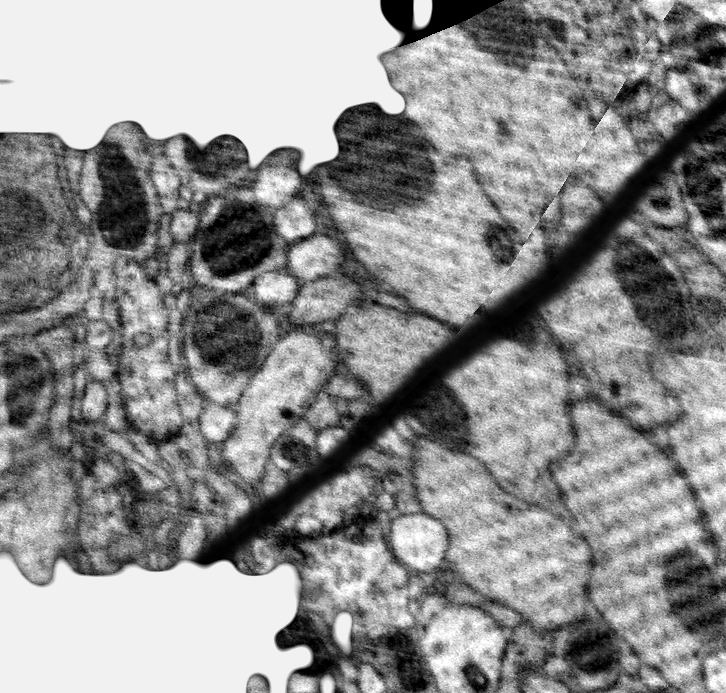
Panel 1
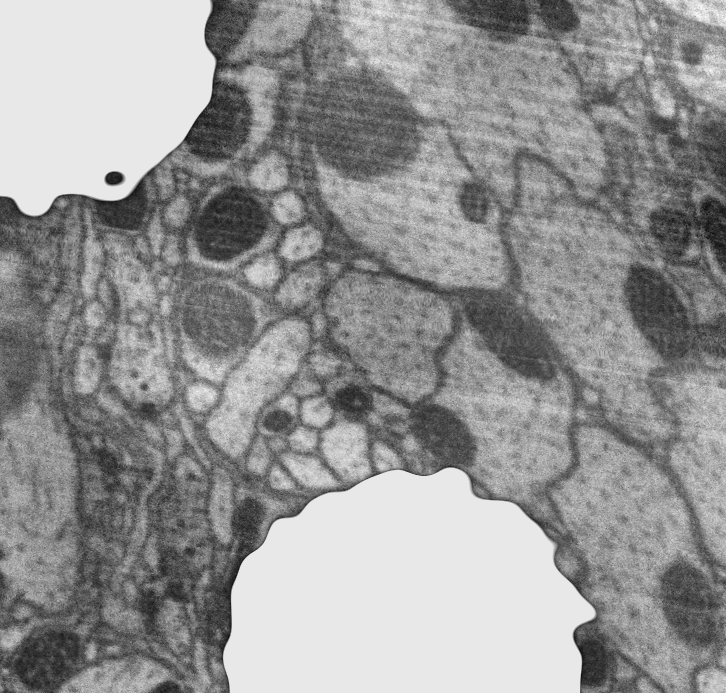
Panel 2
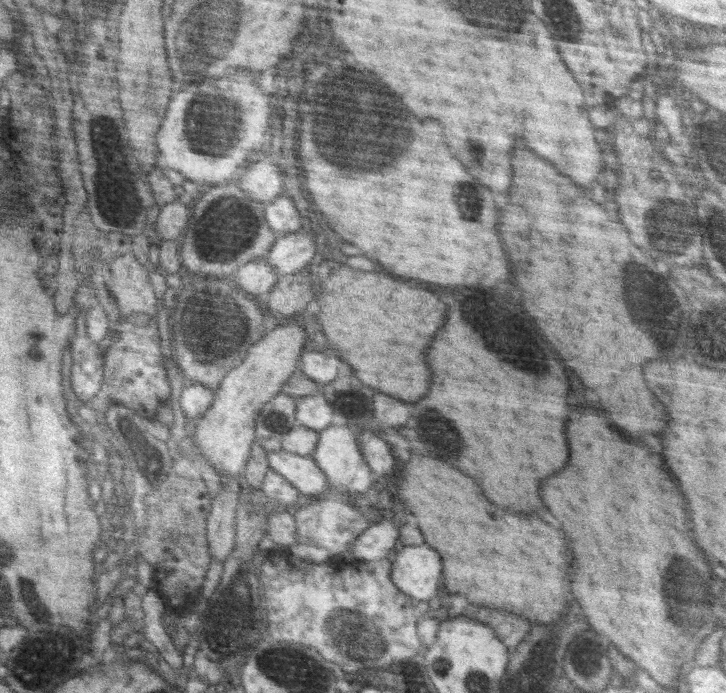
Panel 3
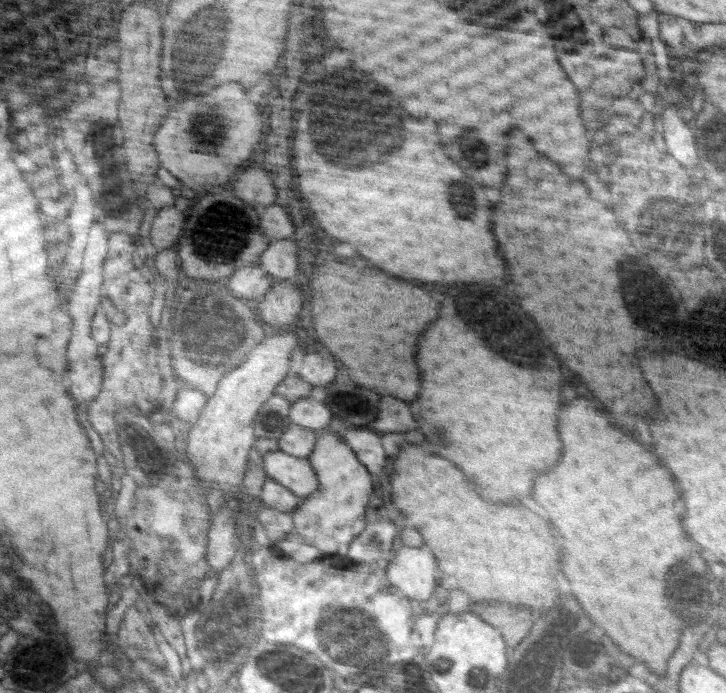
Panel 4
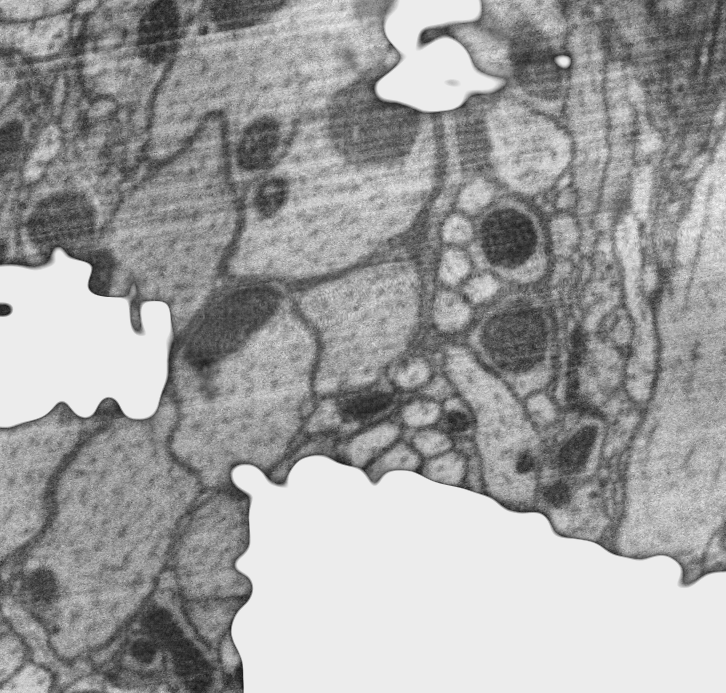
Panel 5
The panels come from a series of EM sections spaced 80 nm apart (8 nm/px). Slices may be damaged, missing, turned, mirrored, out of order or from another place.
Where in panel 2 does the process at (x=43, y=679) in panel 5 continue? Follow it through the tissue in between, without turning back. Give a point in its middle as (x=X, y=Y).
(x=720, y=692)

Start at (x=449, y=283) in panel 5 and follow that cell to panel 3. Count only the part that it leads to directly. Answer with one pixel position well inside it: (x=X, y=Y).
(x=291, y=254)

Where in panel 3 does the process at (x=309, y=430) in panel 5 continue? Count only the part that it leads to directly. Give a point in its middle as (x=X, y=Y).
(x=389, y=413)

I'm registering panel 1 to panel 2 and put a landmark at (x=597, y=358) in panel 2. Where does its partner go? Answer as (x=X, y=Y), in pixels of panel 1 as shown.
(x=578, y=320)

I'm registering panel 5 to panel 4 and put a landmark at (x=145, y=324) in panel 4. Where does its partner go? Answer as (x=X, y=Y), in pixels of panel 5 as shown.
(x=580, y=324)

